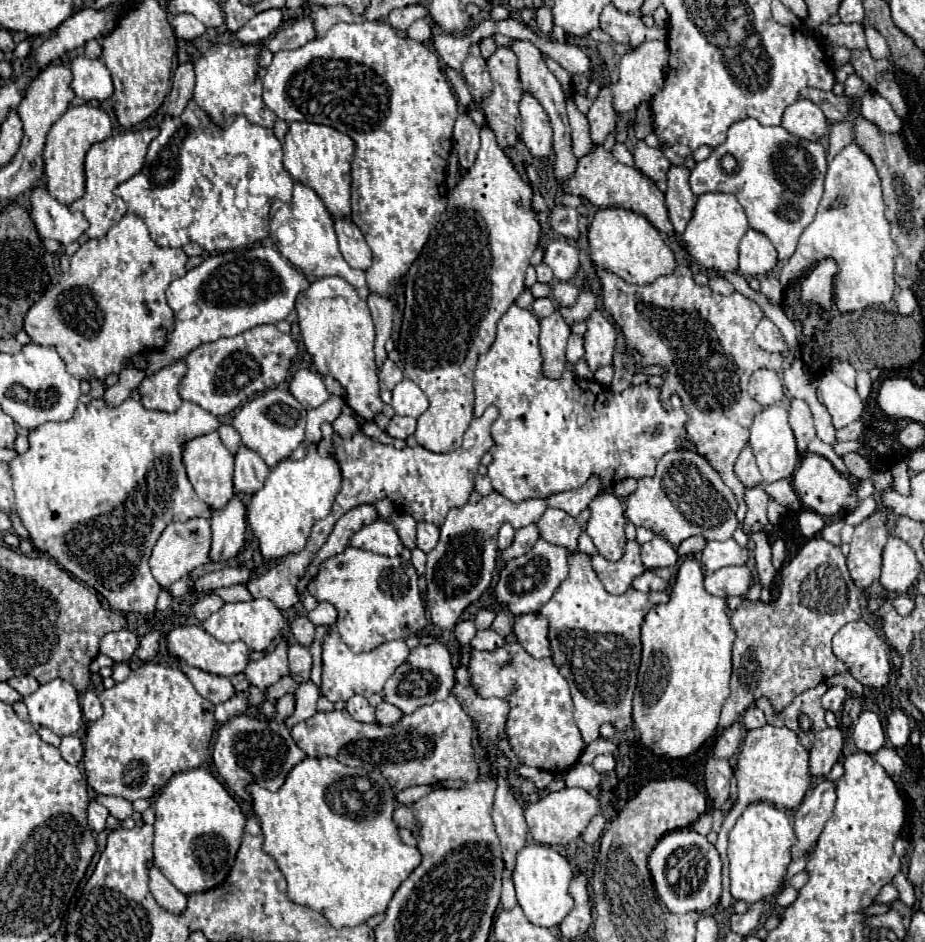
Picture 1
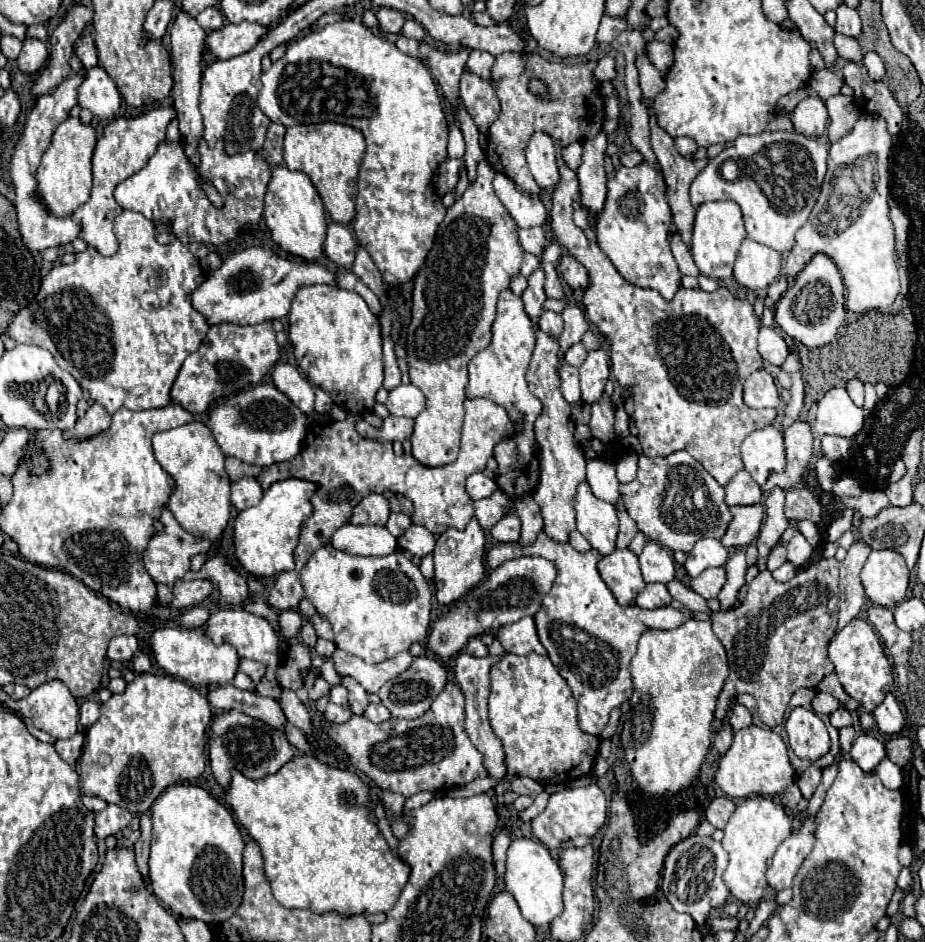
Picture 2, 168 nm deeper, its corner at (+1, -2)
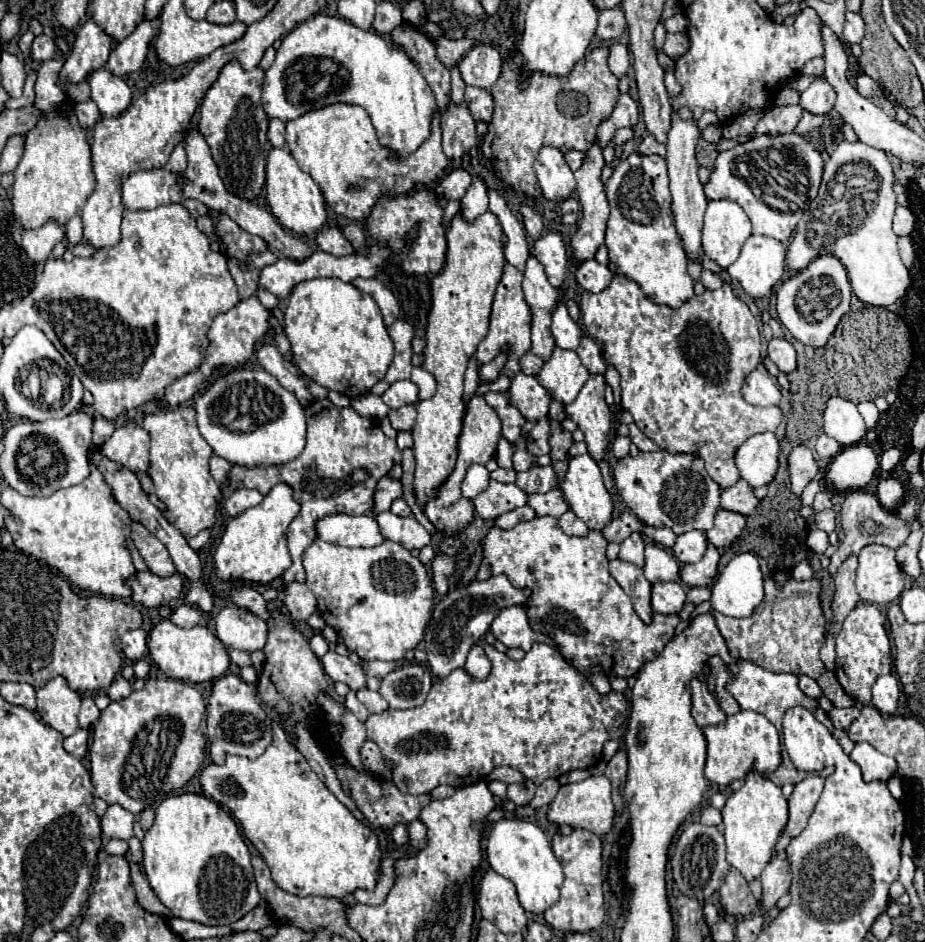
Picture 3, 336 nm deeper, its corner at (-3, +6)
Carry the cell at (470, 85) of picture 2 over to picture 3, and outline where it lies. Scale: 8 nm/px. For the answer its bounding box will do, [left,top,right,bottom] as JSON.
[465,86,495,124]

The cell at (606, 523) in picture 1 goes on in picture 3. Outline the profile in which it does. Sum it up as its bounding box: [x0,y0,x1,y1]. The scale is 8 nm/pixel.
[561,454,613,530]

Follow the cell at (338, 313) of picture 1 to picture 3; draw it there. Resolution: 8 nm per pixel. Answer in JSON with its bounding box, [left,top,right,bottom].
[285,278,393,400]

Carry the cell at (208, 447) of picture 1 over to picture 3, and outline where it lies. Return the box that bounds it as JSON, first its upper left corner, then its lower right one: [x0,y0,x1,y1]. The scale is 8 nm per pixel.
[141,406,221,536]

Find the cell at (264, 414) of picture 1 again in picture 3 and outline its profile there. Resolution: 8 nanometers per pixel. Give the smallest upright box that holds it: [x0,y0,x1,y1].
[195,368,305,466]

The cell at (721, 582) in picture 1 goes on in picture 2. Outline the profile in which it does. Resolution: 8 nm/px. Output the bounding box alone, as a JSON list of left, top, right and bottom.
[691,568,725,600]

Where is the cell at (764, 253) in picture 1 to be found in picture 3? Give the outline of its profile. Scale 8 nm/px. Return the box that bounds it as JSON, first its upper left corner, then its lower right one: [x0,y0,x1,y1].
[727,236,785,298]

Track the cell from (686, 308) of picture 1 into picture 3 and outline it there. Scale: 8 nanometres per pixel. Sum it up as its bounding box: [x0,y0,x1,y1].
[579,262,783,488]

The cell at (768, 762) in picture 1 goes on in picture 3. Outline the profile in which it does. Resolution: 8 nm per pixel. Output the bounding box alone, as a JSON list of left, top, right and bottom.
[703,712,783,786]

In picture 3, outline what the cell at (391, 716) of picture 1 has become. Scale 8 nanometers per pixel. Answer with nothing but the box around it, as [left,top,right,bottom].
[357,690,389,714]

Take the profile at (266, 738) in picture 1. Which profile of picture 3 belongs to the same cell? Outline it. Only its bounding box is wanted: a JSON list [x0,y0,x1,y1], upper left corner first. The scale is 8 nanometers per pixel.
[207,674,273,764]

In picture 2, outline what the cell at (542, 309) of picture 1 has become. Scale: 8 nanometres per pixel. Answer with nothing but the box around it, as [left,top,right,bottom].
[539,310,563,338]

